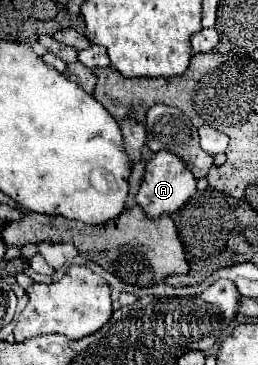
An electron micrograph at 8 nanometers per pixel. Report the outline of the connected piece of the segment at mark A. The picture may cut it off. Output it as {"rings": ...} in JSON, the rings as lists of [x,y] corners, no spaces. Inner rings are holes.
{"rings":[[[158,152],[152,154],[152,158],[146,162],[146,172],[140,190],[136,194],[136,202],[142,206],[144,214],[150,220],[156,220],[164,214],[174,214],[176,210],[180,210],[194,196],[194,192],[196,192],[196,178],[182,164],[182,160],[178,160],[178,156],[170,152]]]}

